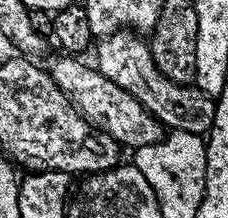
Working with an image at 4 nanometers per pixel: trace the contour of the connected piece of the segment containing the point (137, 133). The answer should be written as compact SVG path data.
M58 54L49 63L49 71L53 82L71 99L80 114L95 128L105 131L124 149L134 150L141 146L153 146L153 142L162 140L165 135L163 123L137 100L129 90L121 90L117 82L109 82L98 67L82 64L75 54Z

